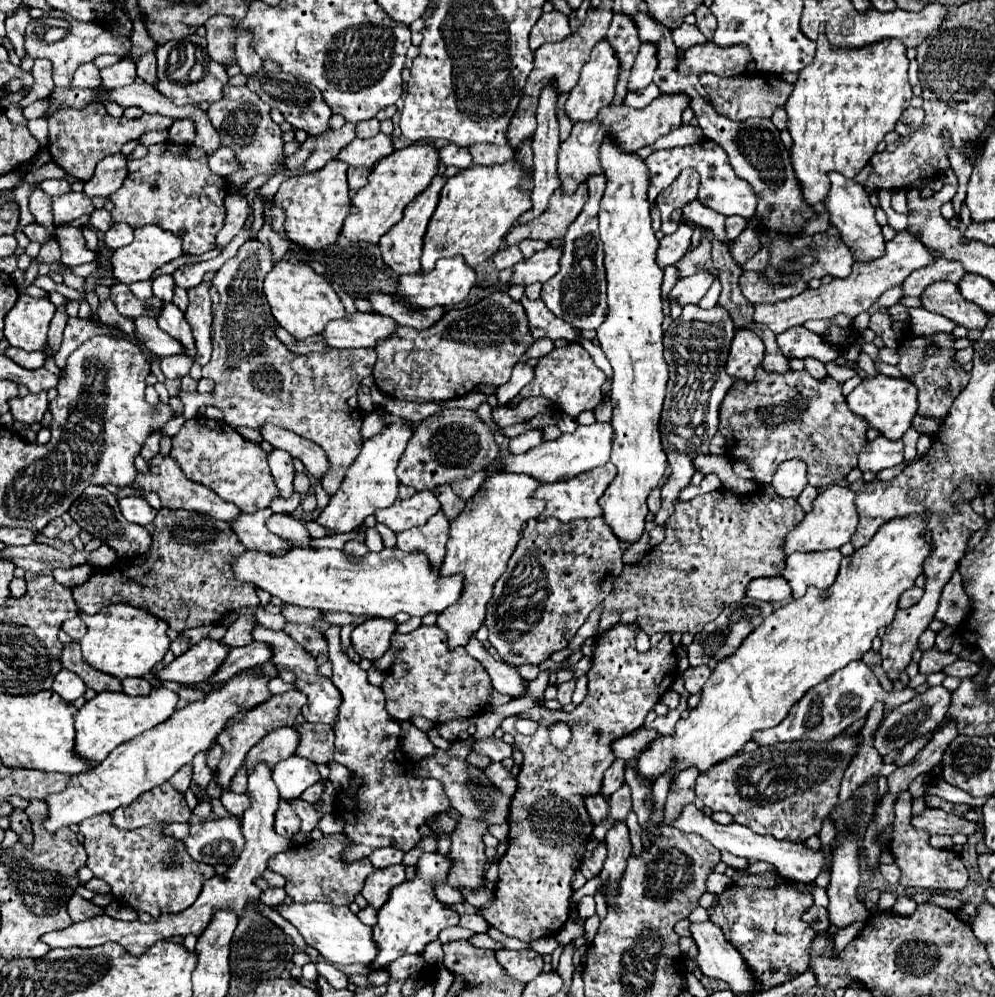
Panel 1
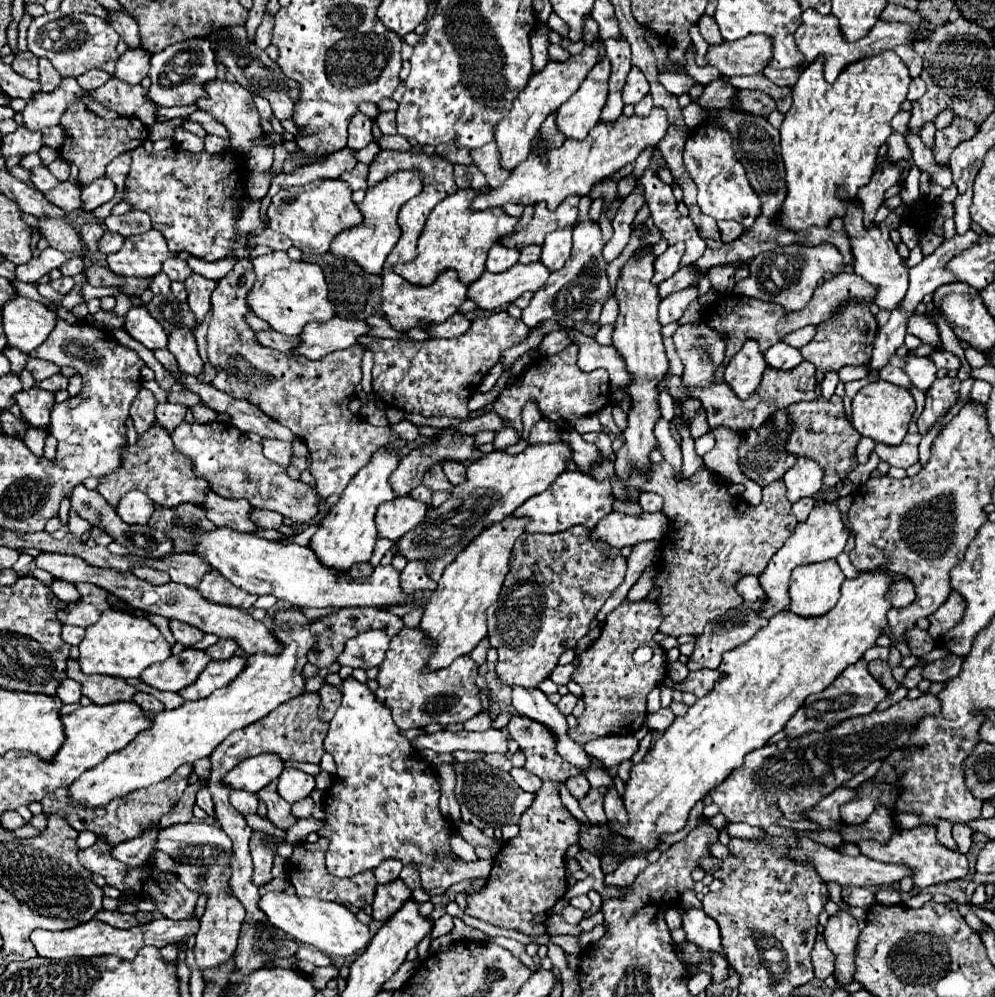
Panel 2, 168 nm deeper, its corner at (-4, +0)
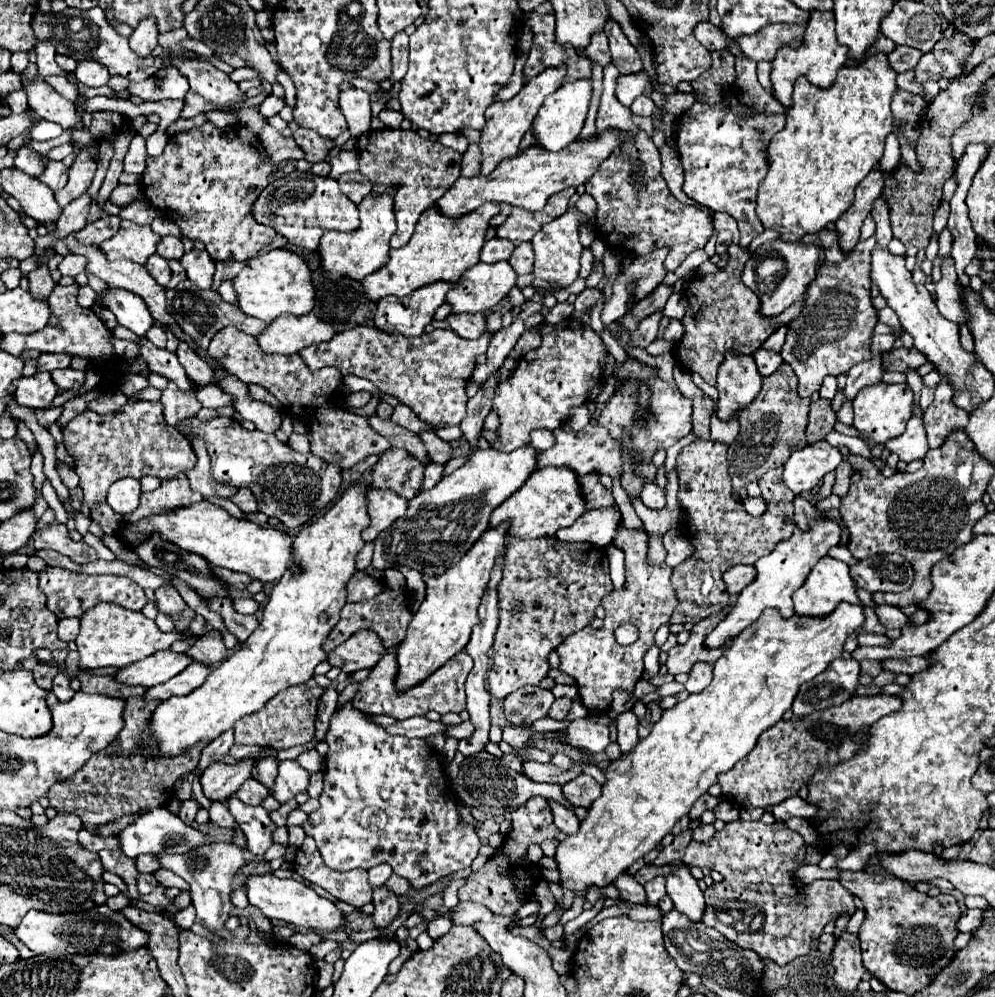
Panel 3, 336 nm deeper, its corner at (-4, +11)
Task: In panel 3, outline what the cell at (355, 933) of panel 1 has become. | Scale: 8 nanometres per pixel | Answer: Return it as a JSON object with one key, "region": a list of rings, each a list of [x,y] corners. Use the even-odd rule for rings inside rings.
{"region":[[[272,872],[268,874],[250,874],[244,880],[246,896],[252,906],[260,908],[266,918],[272,922],[280,920],[292,926],[300,926],[306,930],[318,930],[318,932],[332,932],[344,926],[342,912],[334,906],[334,902],[318,896],[312,888],[308,888],[304,882],[294,878],[276,878]]]}

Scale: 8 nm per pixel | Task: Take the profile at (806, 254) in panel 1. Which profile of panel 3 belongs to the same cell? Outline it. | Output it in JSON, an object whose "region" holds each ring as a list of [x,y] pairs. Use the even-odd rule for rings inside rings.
{"region":[[[768,242],[764,246],[760,246],[754,256],[746,262],[744,274],[742,274],[742,282],[760,298],[760,314],[762,316],[778,316],[780,312],[784,312],[790,304],[794,304],[796,300],[802,300],[806,294],[806,288],[810,286],[810,282],[816,276],[816,264],[818,264],[818,248],[816,246],[806,246],[800,242]],[[772,260],[780,260],[780,268],[772,274],[762,274],[762,268],[766,266],[766,262]]]}

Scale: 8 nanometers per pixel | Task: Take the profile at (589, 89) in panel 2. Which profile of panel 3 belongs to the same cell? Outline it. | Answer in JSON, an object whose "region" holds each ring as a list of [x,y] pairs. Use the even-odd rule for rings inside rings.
{"region":[[[576,80],[574,84],[564,84],[544,100],[544,104],[540,106],[540,110],[532,122],[532,134],[536,134],[534,146],[544,148],[548,152],[558,152],[576,140],[576,136],[580,134],[580,130],[584,126],[586,114],[588,114],[590,96],[592,96],[590,84],[592,84],[592,80]]]}

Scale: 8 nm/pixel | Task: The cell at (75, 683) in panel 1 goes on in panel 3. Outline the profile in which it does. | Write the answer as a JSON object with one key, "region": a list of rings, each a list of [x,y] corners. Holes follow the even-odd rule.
{"region":[[[60,672],[60,674],[54,678],[54,688],[52,688],[52,692],[56,694],[56,698],[58,698],[60,702],[68,702],[68,700],[74,696],[74,690],[70,688],[70,678]]]}

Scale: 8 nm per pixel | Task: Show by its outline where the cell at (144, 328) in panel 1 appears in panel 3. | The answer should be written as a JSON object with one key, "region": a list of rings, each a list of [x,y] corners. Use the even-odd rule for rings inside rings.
{"region":[[[108,288],[104,294],[100,294],[100,304],[112,310],[118,324],[132,330],[136,336],[144,336],[154,324],[148,308],[144,306],[144,300],[128,290]]]}

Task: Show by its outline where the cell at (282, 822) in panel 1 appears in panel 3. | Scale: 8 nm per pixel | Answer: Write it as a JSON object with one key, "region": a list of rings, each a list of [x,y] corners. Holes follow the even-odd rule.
{"region":[[[258,758],[258,760],[254,760],[252,778],[262,782],[264,786],[268,786],[270,790],[274,786],[276,774],[278,774],[278,760],[276,758]]]}

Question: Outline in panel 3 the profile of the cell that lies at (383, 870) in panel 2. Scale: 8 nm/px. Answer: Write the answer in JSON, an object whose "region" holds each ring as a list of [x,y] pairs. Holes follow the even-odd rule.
{"region":[[[376,866],[376,868],[368,870],[368,882],[372,888],[380,888],[386,884],[390,874],[392,874],[392,870],[388,870],[388,866]]]}

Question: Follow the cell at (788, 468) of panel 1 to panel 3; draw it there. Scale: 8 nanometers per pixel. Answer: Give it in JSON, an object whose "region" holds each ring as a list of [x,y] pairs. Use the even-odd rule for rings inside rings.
{"region":[[[826,440],[804,446],[790,454],[784,464],[784,484],[798,496],[810,492],[828,472],[832,472],[844,456],[838,448],[830,446]]]}

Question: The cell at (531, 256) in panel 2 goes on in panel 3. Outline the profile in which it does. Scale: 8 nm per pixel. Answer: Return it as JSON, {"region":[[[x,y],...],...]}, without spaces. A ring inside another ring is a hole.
{"region":[[[524,242],[524,244],[516,246],[516,250],[512,252],[508,264],[514,268],[514,272],[518,276],[530,274],[532,272],[532,244],[530,242]]]}

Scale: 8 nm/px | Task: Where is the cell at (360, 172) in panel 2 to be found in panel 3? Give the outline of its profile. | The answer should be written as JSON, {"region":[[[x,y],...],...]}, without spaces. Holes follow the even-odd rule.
{"region":[[[350,150],[338,152],[336,156],[330,158],[330,168],[332,168],[332,170],[330,170],[330,176],[332,176],[332,178],[338,178],[340,174],[358,170],[358,158],[356,158],[356,152],[350,152]]]}

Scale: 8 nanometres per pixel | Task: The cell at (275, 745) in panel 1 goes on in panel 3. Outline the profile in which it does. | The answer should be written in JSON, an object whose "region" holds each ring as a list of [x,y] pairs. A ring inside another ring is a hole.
{"region":[[[252,758],[238,762],[234,766],[220,764],[220,762],[210,764],[200,776],[204,796],[208,800],[216,800],[216,802],[228,800],[240,788],[240,784],[250,778],[252,766],[254,766]]]}

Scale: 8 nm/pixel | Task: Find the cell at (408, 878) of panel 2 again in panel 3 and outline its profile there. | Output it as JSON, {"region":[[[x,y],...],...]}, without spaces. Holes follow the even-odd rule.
{"region":[[[392,874],[392,878],[386,882],[386,886],[388,886],[388,890],[390,890],[392,894],[396,894],[396,896],[404,896],[404,894],[410,890],[408,880],[404,880],[404,878],[396,876],[396,874]]]}

